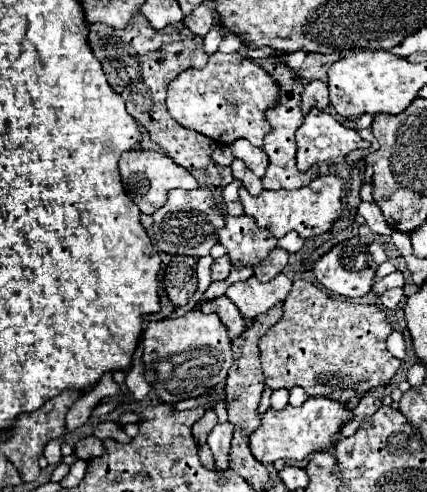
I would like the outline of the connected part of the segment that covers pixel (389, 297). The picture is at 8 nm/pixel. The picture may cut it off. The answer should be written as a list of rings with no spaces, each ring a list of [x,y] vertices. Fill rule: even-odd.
[[[392,288],[392,290],[388,290],[380,296],[380,302],[382,302],[384,308],[396,310],[398,304],[400,304],[400,298],[402,298],[402,288]]]

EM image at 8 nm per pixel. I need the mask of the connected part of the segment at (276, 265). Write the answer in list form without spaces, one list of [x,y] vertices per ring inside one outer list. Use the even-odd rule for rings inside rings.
[[[274,248],[266,260],[262,260],[258,264],[258,268],[254,268],[254,276],[260,282],[270,282],[276,274],[280,274],[284,270],[284,266],[288,264],[288,252],[282,248]]]

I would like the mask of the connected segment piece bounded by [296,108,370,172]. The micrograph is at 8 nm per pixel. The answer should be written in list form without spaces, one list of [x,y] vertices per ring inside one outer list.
[[[312,108],[306,118],[304,124],[298,128],[296,132],[296,142],[298,142],[298,170],[308,170],[310,166],[318,164],[318,162],[326,162],[332,160],[336,156],[346,156],[348,152],[356,150],[356,148],[370,148],[370,142],[362,140],[362,136],[358,134],[358,130],[354,128],[346,128],[344,124],[340,124],[332,114],[328,112],[320,112],[316,108]]]

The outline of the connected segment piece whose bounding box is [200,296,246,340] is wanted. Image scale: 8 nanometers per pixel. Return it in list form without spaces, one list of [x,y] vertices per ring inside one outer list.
[[[220,296],[216,300],[210,300],[210,302],[204,302],[200,306],[202,312],[212,312],[212,314],[218,314],[218,318],[222,320],[222,324],[226,326],[228,330],[228,338],[234,340],[238,338],[244,330],[246,330],[246,320],[244,316],[240,314],[240,310],[232,304],[232,300],[228,300],[226,296]]]

